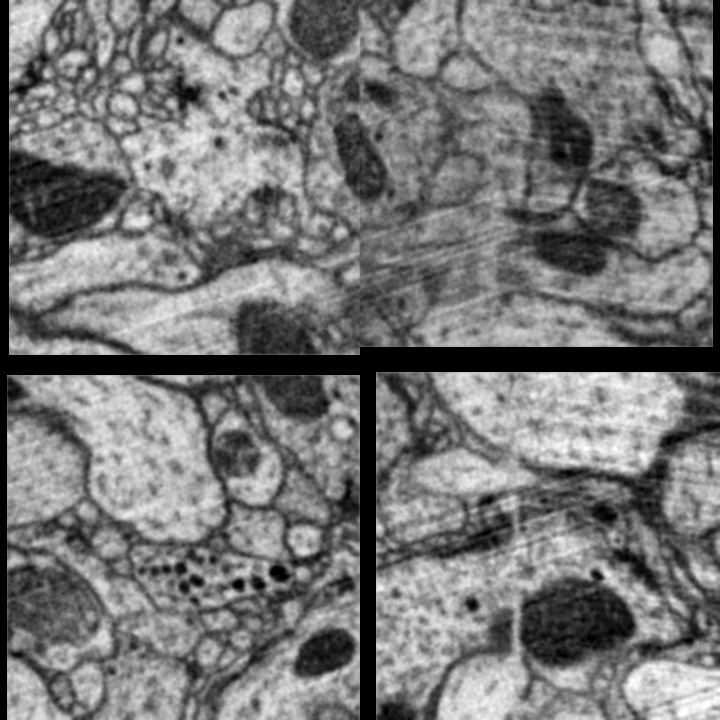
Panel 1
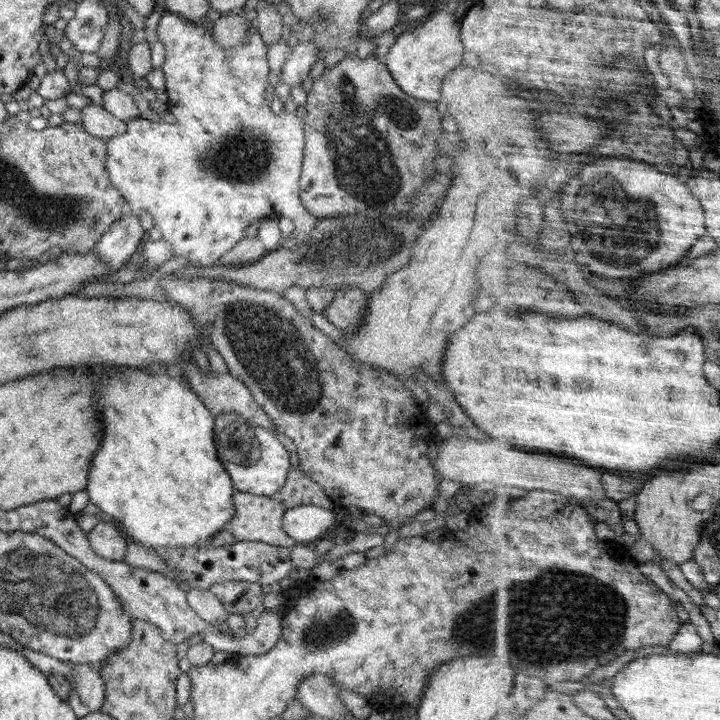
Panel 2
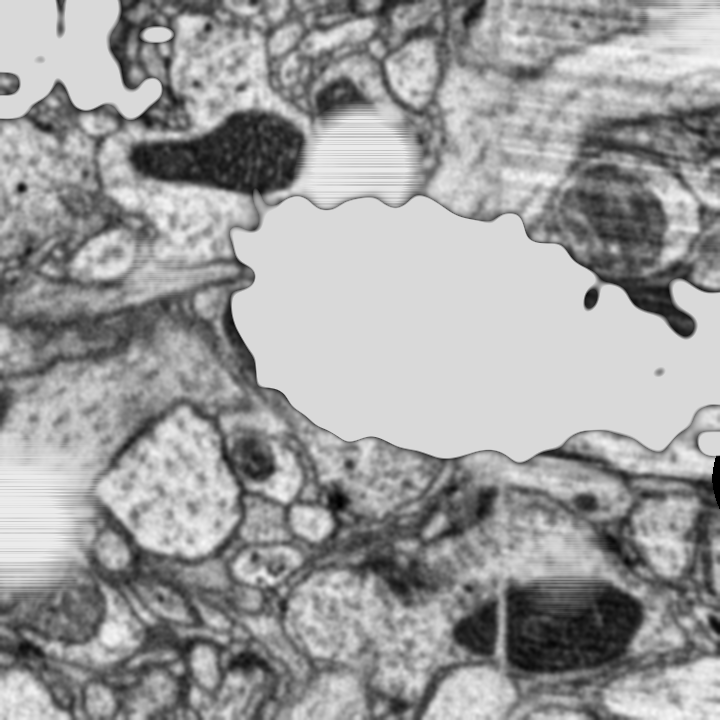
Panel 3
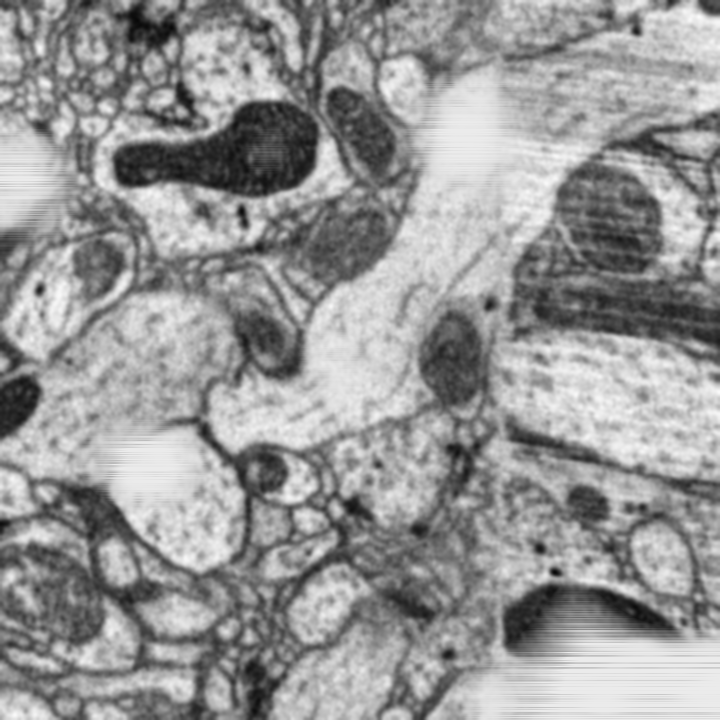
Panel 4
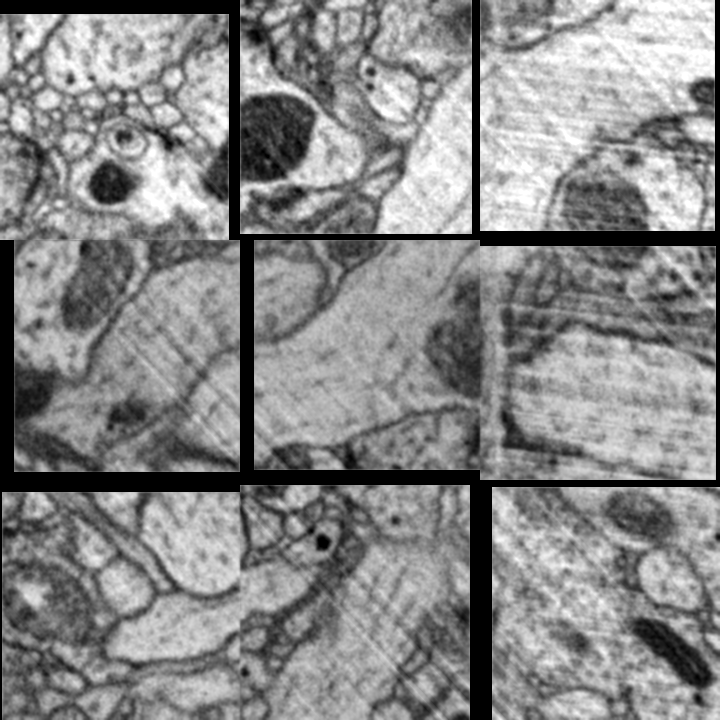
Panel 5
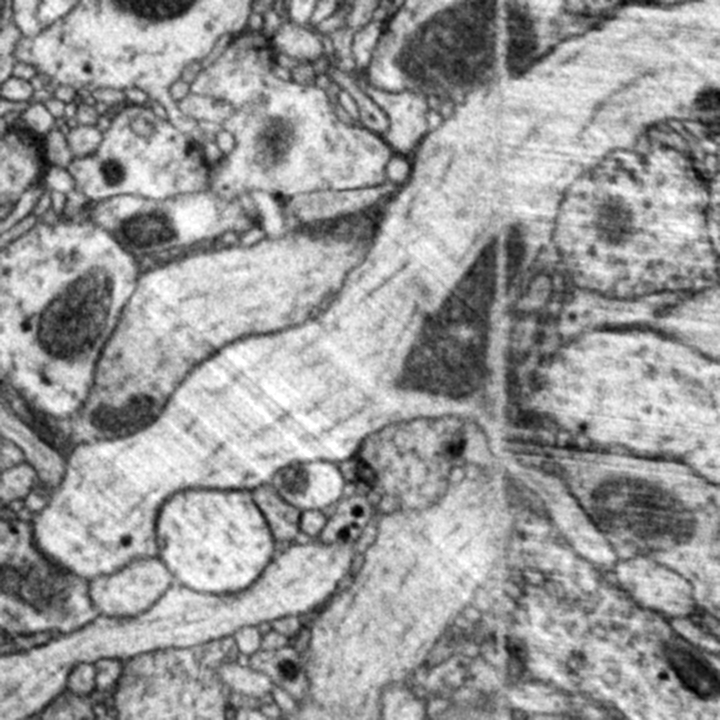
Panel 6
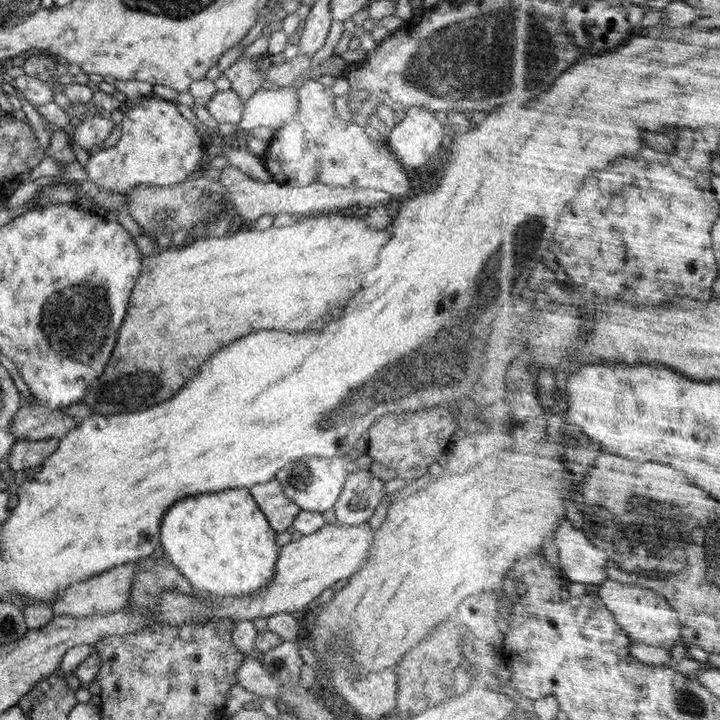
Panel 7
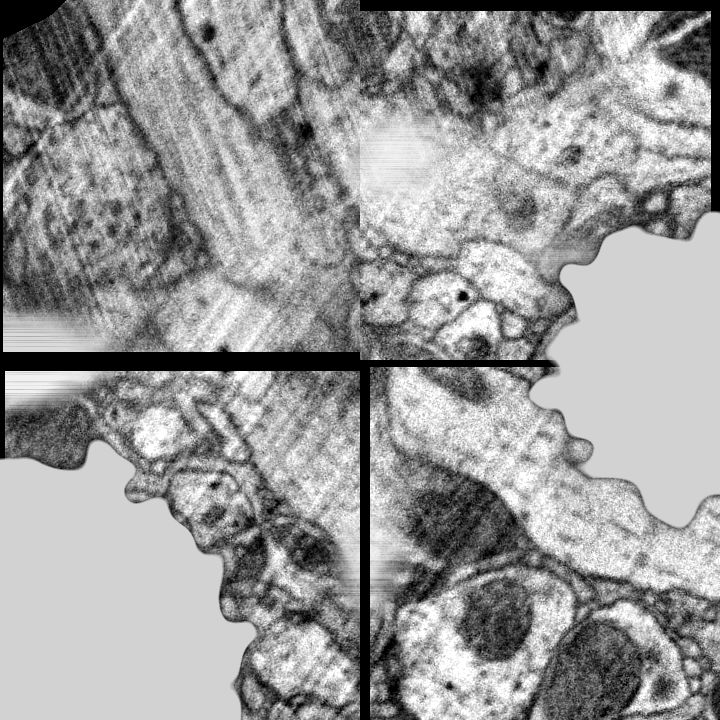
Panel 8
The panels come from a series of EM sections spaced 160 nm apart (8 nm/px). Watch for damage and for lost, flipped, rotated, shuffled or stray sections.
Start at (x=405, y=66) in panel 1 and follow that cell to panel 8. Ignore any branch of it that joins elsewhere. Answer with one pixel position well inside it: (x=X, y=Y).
(x=157, y=431)

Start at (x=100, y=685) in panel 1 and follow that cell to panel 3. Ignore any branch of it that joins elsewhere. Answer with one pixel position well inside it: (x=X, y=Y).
(x=100, y=700)

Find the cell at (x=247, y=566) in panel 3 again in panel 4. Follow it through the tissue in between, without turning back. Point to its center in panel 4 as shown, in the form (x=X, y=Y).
(x=288, y=561)

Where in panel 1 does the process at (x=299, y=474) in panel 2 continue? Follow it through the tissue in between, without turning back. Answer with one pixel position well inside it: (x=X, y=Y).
(x=300, y=501)

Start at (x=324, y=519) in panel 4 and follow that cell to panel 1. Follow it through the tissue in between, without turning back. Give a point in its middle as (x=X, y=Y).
(x=307, y=540)

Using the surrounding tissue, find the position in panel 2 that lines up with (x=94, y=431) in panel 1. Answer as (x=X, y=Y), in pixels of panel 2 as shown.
(x=87, y=417)

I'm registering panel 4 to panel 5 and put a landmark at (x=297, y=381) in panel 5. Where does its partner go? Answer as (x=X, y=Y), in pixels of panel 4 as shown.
(x=283, y=392)

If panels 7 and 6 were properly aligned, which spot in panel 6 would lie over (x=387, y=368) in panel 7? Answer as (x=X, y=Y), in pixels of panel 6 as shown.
(x=387, y=366)

